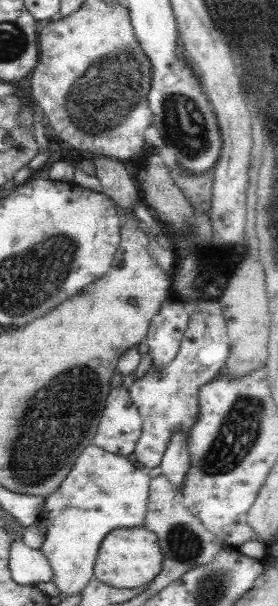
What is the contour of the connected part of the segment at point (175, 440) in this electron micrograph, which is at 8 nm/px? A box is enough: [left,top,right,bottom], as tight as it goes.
[158,432,189,493]

